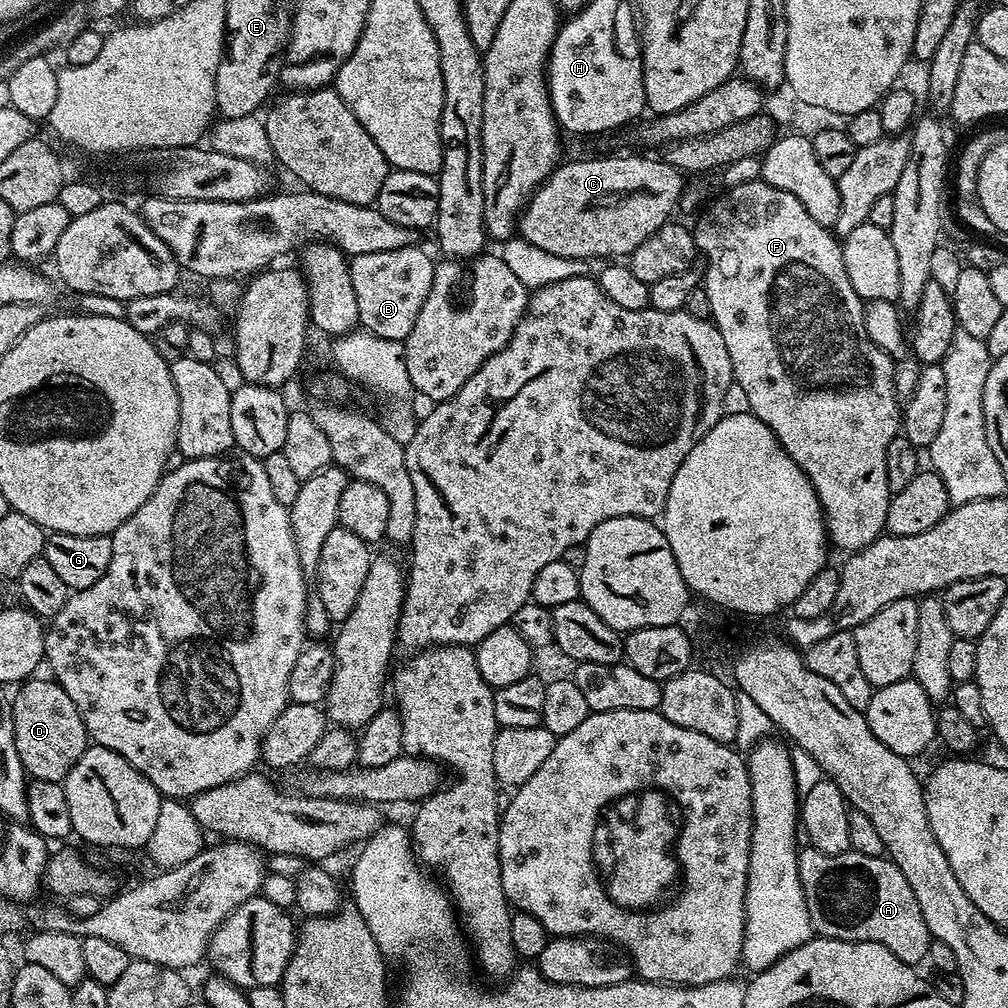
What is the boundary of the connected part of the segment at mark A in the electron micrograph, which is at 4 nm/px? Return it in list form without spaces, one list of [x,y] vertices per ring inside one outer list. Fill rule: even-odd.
[[[799,849],[798,874],[810,910],[813,929],[829,940],[878,942],[902,962],[919,965],[934,939],[922,918],[922,906],[906,882],[906,874],[884,856],[867,856],[851,850],[842,854],[822,854],[818,849]]]

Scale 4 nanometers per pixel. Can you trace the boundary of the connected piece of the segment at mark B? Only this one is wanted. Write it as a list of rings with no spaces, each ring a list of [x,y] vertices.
[[[420,246],[402,250],[382,250],[379,254],[358,254],[351,257],[348,269],[354,294],[358,298],[359,327],[381,338],[403,341],[418,322],[418,310],[430,294],[436,264]]]

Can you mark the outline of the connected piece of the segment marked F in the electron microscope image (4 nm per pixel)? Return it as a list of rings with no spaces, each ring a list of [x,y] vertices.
[[[762,178],[742,182],[738,186],[727,189],[723,194],[725,196],[718,197],[712,205],[709,203],[695,217],[697,220],[696,224],[694,223],[699,255],[708,263],[705,268],[702,268],[702,286],[706,290],[706,298],[710,298],[712,311],[710,319],[722,334],[722,342],[726,342],[726,350],[730,353],[732,379],[735,384],[742,386],[742,390],[746,390],[746,398],[750,401],[750,412],[762,422],[766,422],[766,426],[770,426],[770,430],[776,435],[786,454],[790,454],[790,458],[798,462],[806,478],[810,478],[824,511],[824,527],[828,530],[829,541],[835,547],[837,544],[844,554],[851,554],[873,544],[885,531],[886,510],[893,494],[887,486],[886,450],[902,428],[902,408],[896,402],[891,377],[894,361],[882,350],[878,350],[878,346],[870,342],[870,334],[866,334],[864,301],[860,299],[854,286],[850,286],[841,241],[829,229],[818,226],[818,222],[810,218],[806,206],[802,206],[802,202],[794,198],[794,194],[780,196],[778,186],[770,186]]]

